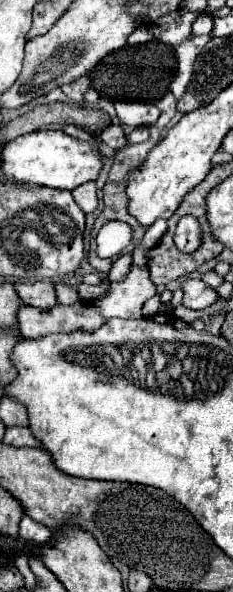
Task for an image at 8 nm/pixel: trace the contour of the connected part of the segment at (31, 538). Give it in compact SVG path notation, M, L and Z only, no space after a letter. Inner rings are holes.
M22 516L22 522L20 522L20 538L30 542L30 544L44 544L48 542L52 536L52 532L42 526L40 522L34 522L32 518L28 516Z

